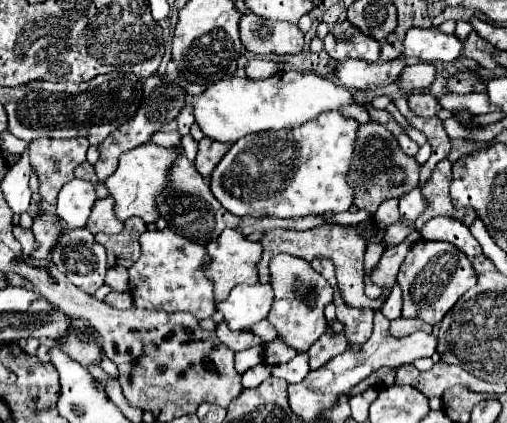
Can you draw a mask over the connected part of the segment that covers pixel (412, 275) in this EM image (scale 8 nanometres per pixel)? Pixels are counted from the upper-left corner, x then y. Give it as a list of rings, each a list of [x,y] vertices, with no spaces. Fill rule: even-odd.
[[[421,239],[409,249],[397,279],[403,289],[403,317],[419,317],[431,325],[437,325],[457,303],[457,299],[477,283],[477,273],[471,259],[453,243]]]

